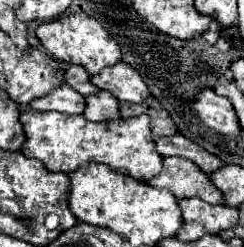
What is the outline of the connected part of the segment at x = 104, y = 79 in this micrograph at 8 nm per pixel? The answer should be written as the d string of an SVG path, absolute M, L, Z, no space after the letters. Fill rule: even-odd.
M124 61L102 69L98 75L92 77L92 83L100 89L110 91L118 101L142 103L150 97L150 91L138 71Z

